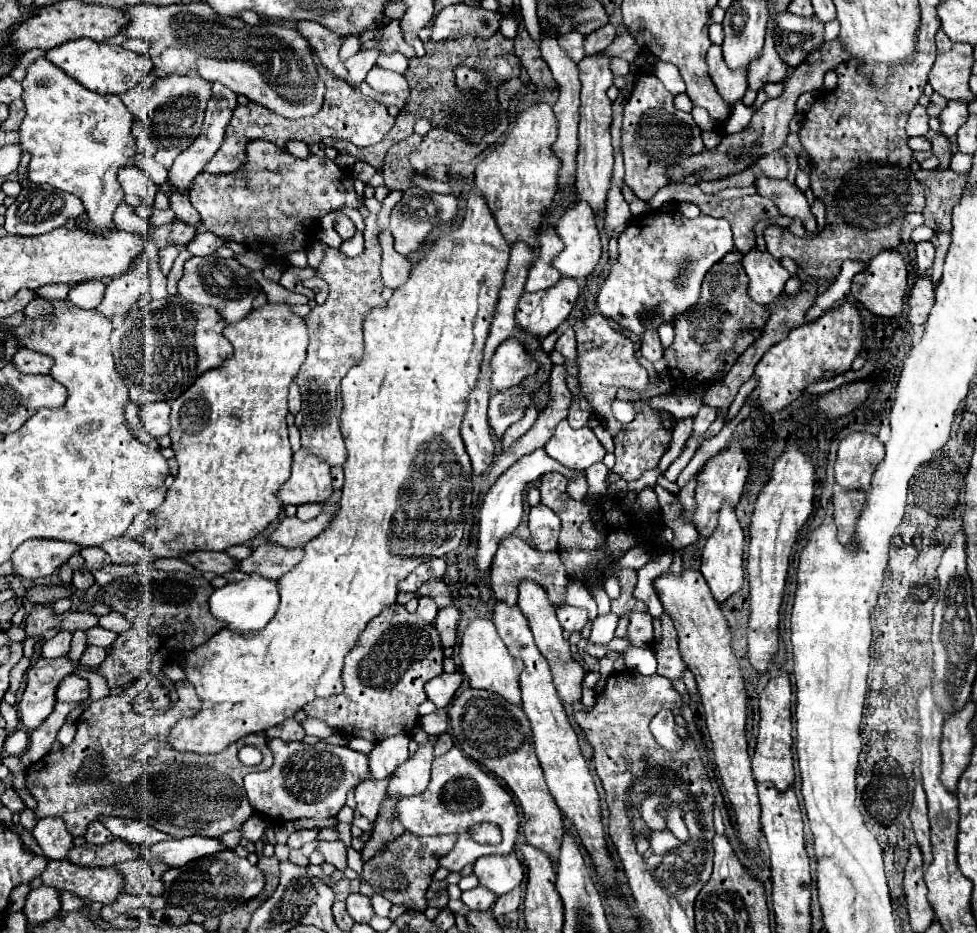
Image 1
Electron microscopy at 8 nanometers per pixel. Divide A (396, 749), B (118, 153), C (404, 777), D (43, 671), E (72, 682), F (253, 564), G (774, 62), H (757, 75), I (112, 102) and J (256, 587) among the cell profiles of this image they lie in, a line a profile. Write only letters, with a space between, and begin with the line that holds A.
A
B I
C
D
E
F
G H
J

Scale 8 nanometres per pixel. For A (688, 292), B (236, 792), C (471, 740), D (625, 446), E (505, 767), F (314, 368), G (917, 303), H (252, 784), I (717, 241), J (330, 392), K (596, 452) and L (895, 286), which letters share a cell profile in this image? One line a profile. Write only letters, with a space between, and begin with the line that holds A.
A I
B
C E
D
F J
G
H
K
L

